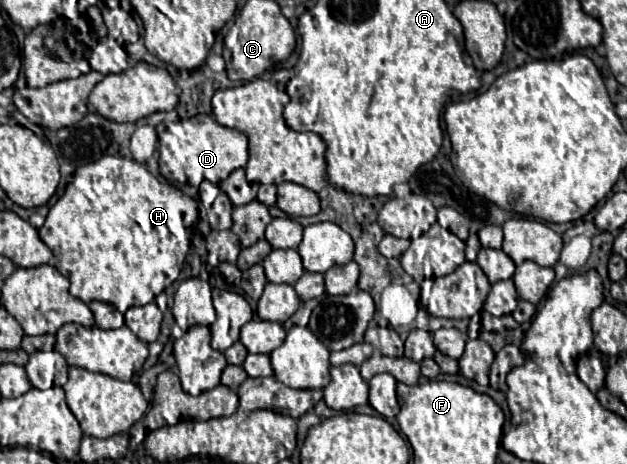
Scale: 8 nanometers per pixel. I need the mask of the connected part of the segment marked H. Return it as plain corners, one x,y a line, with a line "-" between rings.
101,157
95,163
87,163
81,165
79,171
89,171
89,195
83,193
75,183
69,183
65,193
59,197
59,201
49,209
49,215
45,219
45,225
39,229
39,237
43,239
43,243
53,251
53,259
55,259
55,267
59,269
59,273
63,273
69,283
71,283
71,295
81,299
83,303
91,303
91,301
103,301
113,305
115,309
119,309
121,313
125,313
129,307
133,305
147,305
151,303
165,287
169,287
181,273
181,269
191,248
191,237
194,234
196,223
198,221
198,205
191,197
183,195
175,186
166,181
160,181
157,177
151,175
147,171
145,165
127,159
127,157

